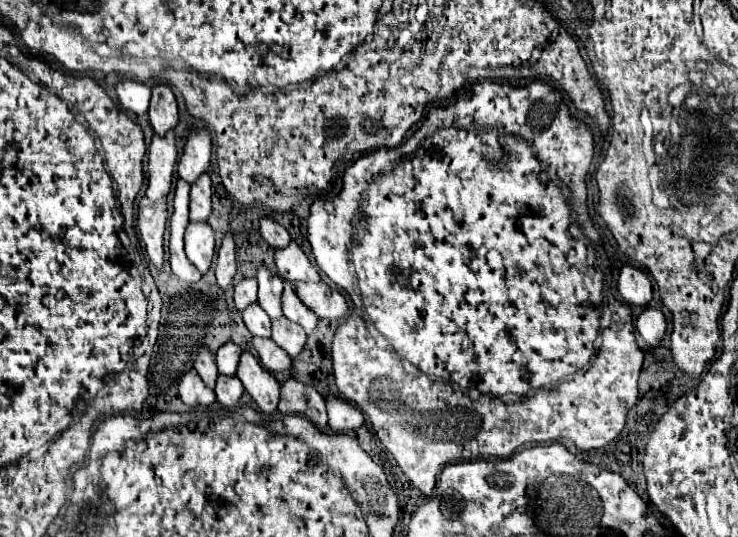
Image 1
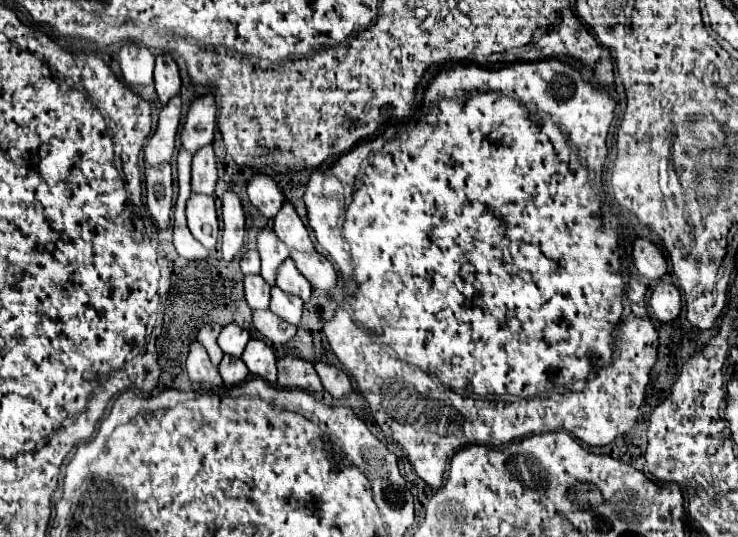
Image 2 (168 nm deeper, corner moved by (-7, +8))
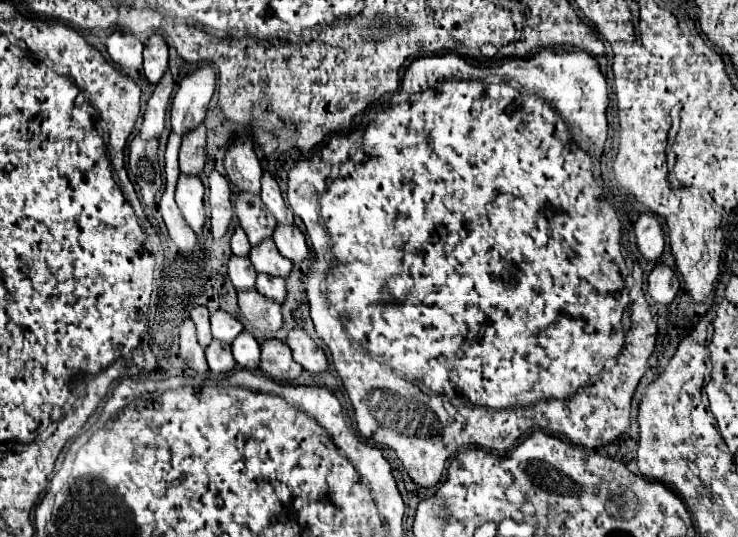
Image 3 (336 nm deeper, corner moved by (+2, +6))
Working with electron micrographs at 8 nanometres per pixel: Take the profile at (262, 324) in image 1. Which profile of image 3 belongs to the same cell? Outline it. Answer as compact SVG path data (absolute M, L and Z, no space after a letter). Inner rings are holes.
M231 255L229 259L229 279L233 281L233 285L237 289L247 289L247 287L255 287L255 277L257 271L251 263L249 257L239 257L239 255Z

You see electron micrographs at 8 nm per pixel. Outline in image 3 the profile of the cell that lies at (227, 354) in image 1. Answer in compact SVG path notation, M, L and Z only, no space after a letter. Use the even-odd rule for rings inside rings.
M219 309L211 315L211 331L213 331L215 339L219 339L223 343L231 343L243 331L243 325L237 317Z

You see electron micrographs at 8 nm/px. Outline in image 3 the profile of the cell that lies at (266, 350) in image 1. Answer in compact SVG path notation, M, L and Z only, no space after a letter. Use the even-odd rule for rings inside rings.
M257 289L237 291L239 295L239 309L249 319L253 327L263 333L277 333L283 325L281 319L281 305L275 299L267 299L259 295Z

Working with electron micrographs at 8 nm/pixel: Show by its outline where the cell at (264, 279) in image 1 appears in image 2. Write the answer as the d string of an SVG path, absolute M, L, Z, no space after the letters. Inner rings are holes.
M262 231L258 235L258 253L262 257L262 277L274 287L276 271L288 259L288 249L284 249L284 243L272 231Z

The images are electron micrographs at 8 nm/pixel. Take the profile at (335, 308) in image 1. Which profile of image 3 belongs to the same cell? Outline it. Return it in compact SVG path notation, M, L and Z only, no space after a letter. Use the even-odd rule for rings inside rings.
M277 223L275 231L273 231L273 241L275 241L277 249L287 259L291 259L293 263L301 263L301 261L305 261L309 257L305 235L301 233L301 229L297 225Z

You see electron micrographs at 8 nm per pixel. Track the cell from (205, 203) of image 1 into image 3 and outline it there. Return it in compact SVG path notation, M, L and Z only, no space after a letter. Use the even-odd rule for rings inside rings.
M197 125L195 131L191 129L189 133L183 135L181 149L179 149L179 165L181 173L187 175L199 175L205 165L205 125Z

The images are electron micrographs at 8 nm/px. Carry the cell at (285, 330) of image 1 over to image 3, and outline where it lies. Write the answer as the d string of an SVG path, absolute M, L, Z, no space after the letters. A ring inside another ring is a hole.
M259 273L255 289L259 289L261 295L265 295L269 299L275 299L279 303L285 299L285 281L279 279L279 277L271 277L267 273Z

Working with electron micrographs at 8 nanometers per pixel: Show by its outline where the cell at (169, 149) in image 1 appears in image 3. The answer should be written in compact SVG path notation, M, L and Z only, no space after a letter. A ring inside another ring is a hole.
M167 69L163 73L161 81L155 85L153 95L149 97L147 107L145 107L145 113L143 113L141 137L145 141L161 135L163 125L165 125L165 115L167 115L167 105L169 105L171 93L173 93L173 77L171 77L171 71Z

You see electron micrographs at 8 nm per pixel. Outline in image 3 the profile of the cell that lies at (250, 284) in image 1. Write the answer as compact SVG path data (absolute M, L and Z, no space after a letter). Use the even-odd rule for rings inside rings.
M237 227L237 229L233 231L233 235L231 235L231 251L233 251L235 255L247 255L249 249L251 249L251 243L249 243L245 231L243 231L241 227Z

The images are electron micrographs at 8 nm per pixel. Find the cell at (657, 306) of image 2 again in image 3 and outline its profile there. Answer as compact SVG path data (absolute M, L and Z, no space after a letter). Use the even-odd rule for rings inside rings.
M657 263L653 267L653 271L649 273L649 295L657 301L657 303L671 303L673 297L679 291L679 277L677 271L671 269L665 263Z

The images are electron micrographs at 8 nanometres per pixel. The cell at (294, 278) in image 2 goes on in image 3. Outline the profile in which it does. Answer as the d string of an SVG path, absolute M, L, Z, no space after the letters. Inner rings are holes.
M263 239L261 243L253 245L249 251L251 263L255 265L255 269L259 273L267 273L267 275L279 275L283 279L287 279L293 263L287 261L279 249L275 247L273 239Z

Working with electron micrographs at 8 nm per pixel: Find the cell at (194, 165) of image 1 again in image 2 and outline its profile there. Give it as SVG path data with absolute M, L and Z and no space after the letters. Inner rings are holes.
M212 97L196 99L188 111L186 123L182 127L182 147L188 153L200 151L204 145L210 145L216 131L216 103Z

